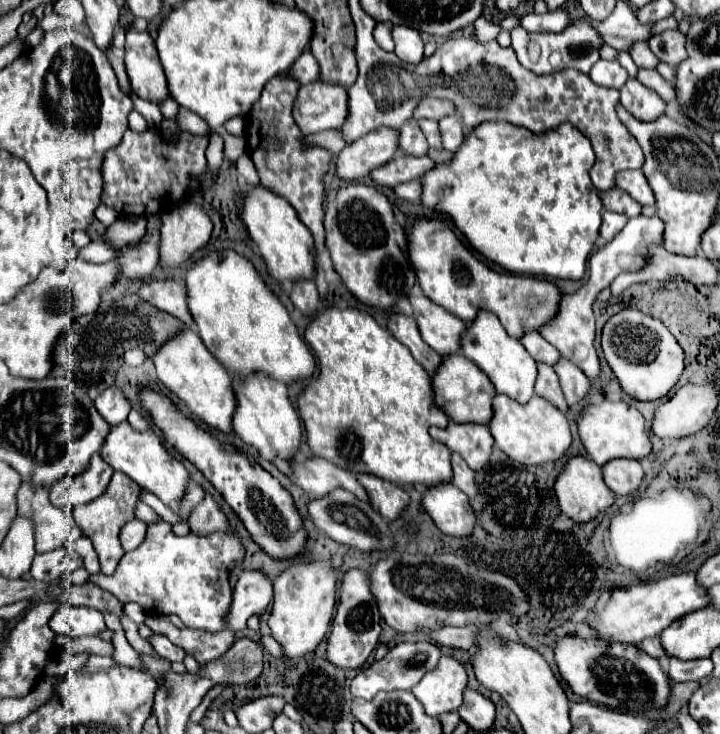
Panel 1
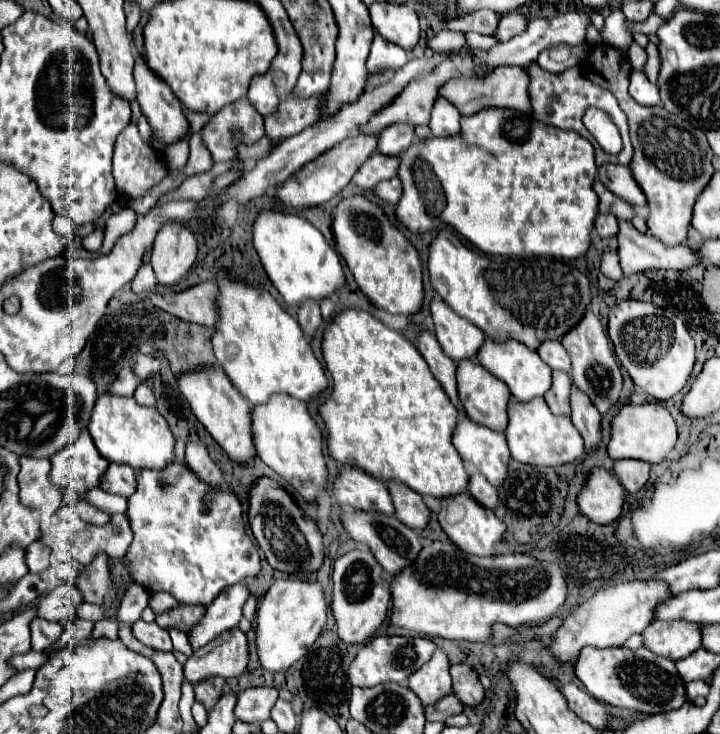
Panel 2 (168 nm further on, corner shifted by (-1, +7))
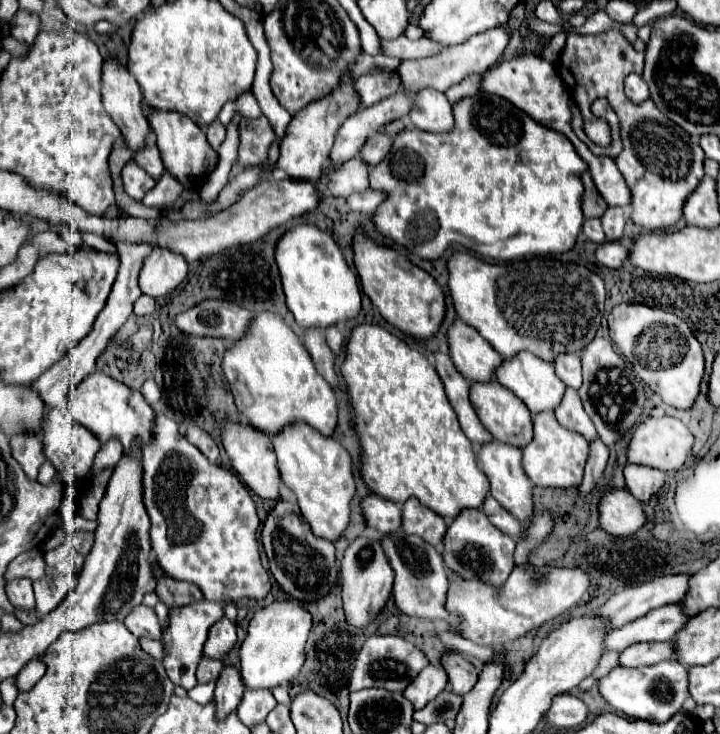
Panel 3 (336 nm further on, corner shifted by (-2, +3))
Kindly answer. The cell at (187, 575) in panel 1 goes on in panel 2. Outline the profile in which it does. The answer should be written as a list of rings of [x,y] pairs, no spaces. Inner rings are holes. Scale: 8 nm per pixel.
[[[173,461],[163,471],[151,471],[151,469],[139,471],[137,493],[129,497],[127,515],[135,537],[131,547],[127,549],[125,565],[129,567],[131,579],[137,585],[145,587],[149,593],[167,591],[179,603],[193,603],[207,607],[225,587],[231,587],[249,575],[255,577],[261,569],[257,547],[245,533],[243,509],[239,499],[227,489],[207,487],[187,467],[179,465],[177,461]],[[203,503],[209,505],[207,511]]]

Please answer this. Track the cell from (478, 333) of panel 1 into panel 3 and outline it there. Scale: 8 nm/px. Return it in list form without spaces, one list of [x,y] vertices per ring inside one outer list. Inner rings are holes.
[[[522,351],[514,359],[504,361],[502,367],[496,371],[496,379],[508,391],[512,391],[516,397],[520,397],[534,415],[542,413],[542,411],[554,411],[560,405],[562,395],[566,391],[566,383],[562,383],[562,379],[558,379],[558,375],[554,373],[554,365],[530,355],[528,351]]]

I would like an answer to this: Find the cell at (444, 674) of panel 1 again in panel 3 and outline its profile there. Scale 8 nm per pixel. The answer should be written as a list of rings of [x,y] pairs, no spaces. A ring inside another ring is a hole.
[[[426,665],[416,679],[402,691],[402,695],[414,705],[414,709],[422,709],[426,703],[430,703],[440,691],[444,691],[448,683],[448,677],[442,667],[438,665]]]

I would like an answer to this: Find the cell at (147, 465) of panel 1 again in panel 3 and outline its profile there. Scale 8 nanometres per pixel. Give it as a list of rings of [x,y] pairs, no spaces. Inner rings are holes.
[[[92,371],[78,387],[72,387],[68,391],[68,405],[70,415],[88,427],[102,443],[108,439],[118,439],[124,445],[124,451],[130,451],[130,445],[134,439],[140,443],[150,441],[150,429],[154,423],[154,409],[146,403],[140,391],[134,391],[126,387],[124,383],[104,375],[102,371]]]

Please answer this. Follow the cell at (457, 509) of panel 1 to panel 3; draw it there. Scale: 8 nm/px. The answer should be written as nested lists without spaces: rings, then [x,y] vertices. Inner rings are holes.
[[[464,509],[462,515],[458,515],[458,519],[454,519],[446,531],[442,557],[448,571],[456,573],[458,577],[474,579],[474,575],[478,575],[478,579],[482,579],[484,583],[490,583],[492,587],[502,587],[502,583],[514,569],[514,547],[516,541],[498,531],[482,511]]]

